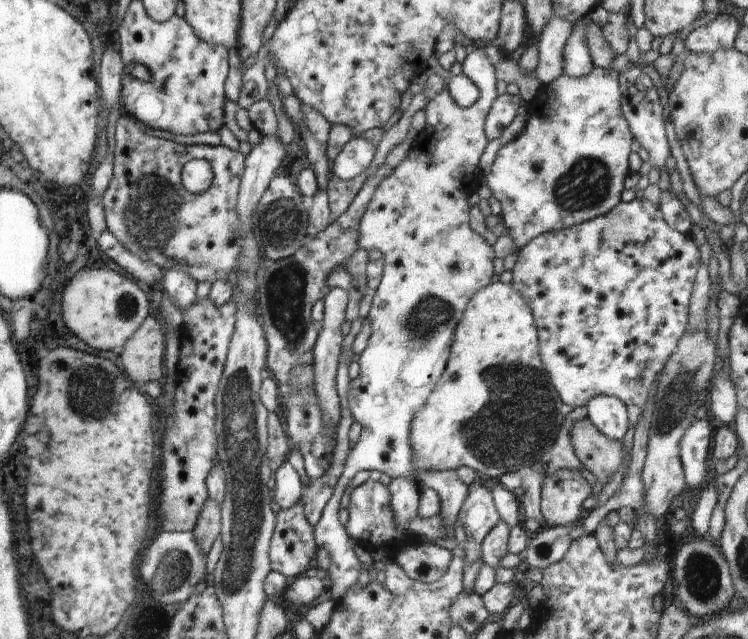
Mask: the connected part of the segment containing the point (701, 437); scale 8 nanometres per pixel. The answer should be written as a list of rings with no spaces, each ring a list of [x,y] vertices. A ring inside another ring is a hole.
[[[697,419],[687,428],[679,442],[679,455],[690,488],[704,487],[708,474],[708,454],[710,454],[712,426],[707,419]]]

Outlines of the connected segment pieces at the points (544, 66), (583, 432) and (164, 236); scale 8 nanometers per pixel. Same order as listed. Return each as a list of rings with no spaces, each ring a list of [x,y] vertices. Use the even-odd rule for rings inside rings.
[[[554,14],[549,24],[542,29],[540,40],[537,41],[539,63],[534,71],[542,86],[563,74],[563,48],[574,24]]]
[[[588,417],[578,420],[570,428],[572,448],[580,460],[584,473],[592,480],[604,484],[616,474],[623,459],[621,441],[604,436]]]
[[[123,112],[117,120],[115,131],[115,148],[113,159],[113,176],[103,193],[104,218],[107,229],[134,256],[157,264],[167,271],[177,265],[188,265],[188,274],[202,282],[228,281],[228,274],[235,272],[240,278],[239,256],[241,253],[239,216],[236,210],[239,186],[245,167],[245,156],[225,145],[183,145],[171,140],[144,134],[136,118]],[[192,159],[204,159],[210,163],[213,179],[206,192],[189,193],[183,187],[182,167]]]

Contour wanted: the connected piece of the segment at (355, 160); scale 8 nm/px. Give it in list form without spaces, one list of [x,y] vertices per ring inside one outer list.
[[[352,136],[331,162],[331,172],[344,180],[354,178],[361,172],[366,172],[374,155],[374,144],[360,136]]]

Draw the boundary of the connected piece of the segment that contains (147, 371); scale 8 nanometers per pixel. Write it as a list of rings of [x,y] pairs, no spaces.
[[[148,315],[138,330],[119,350],[120,362],[129,380],[146,384],[162,381],[165,358],[165,340],[162,326]]]

